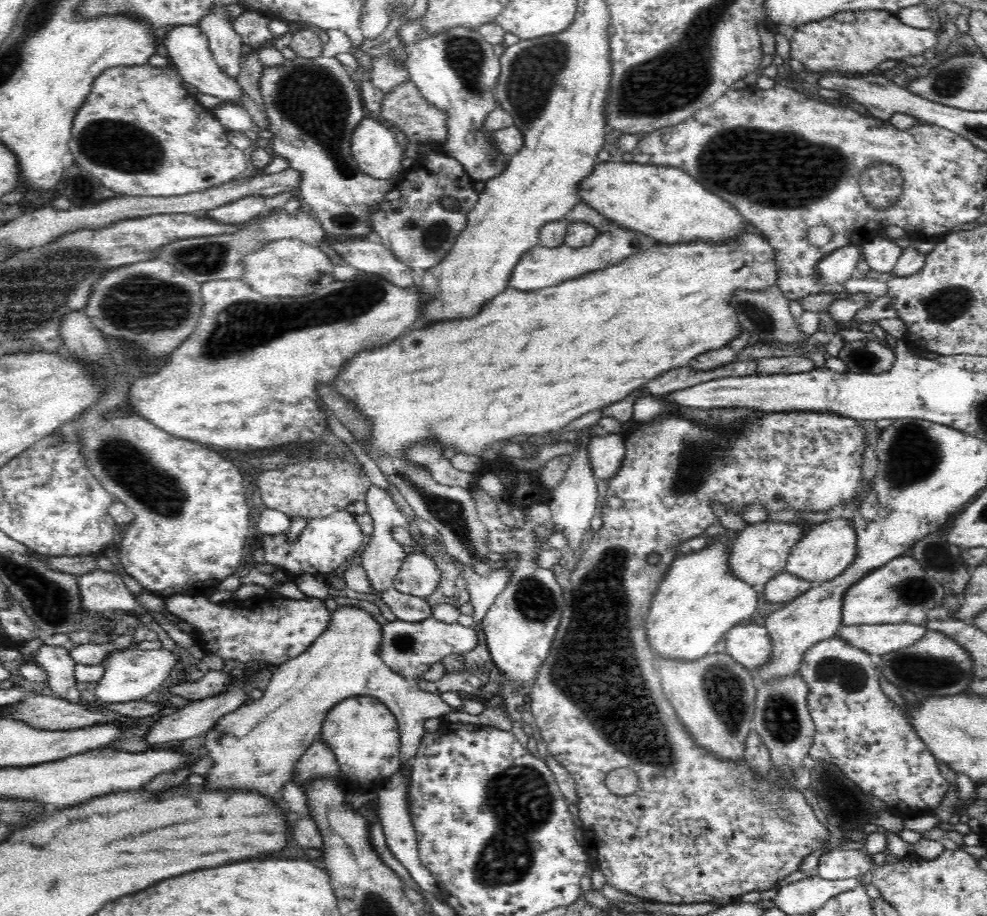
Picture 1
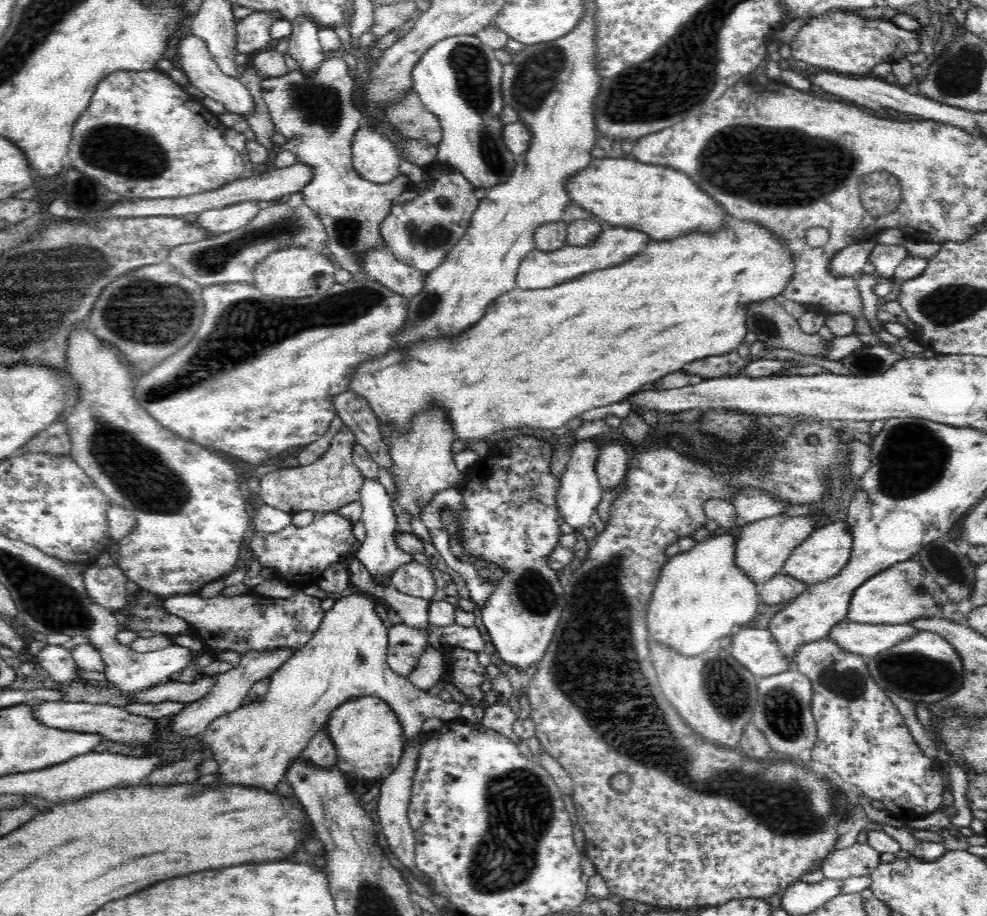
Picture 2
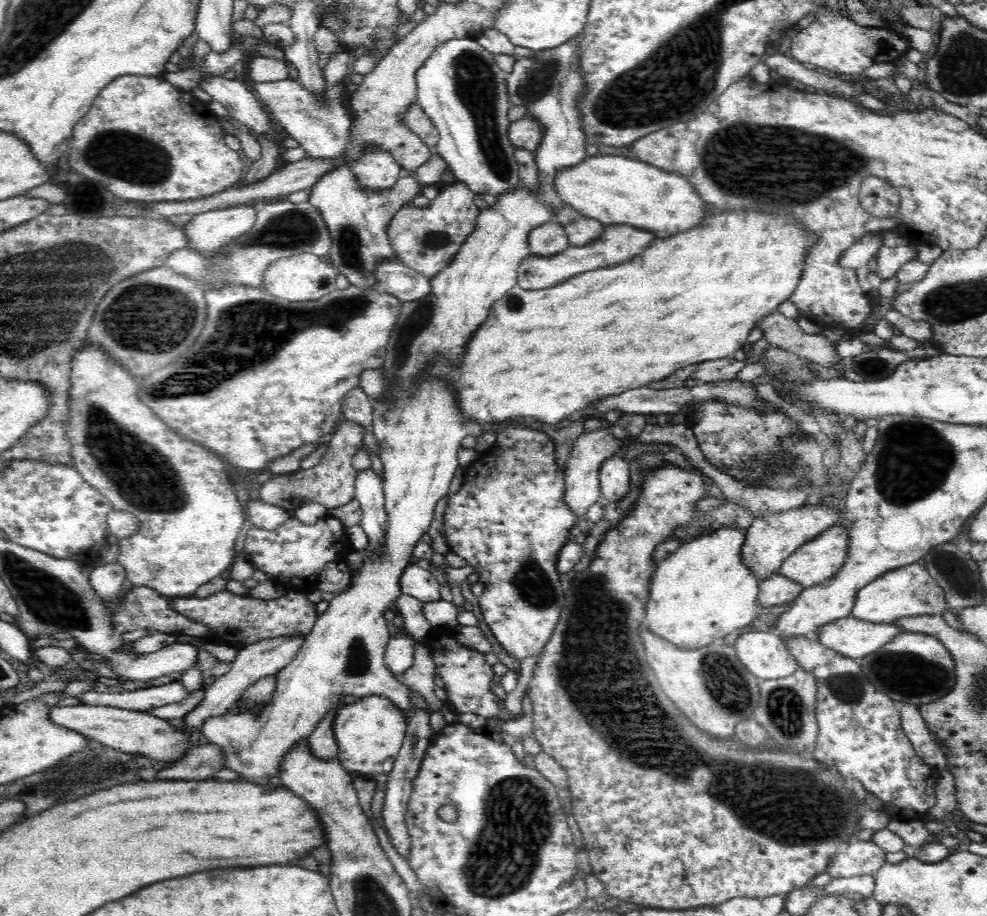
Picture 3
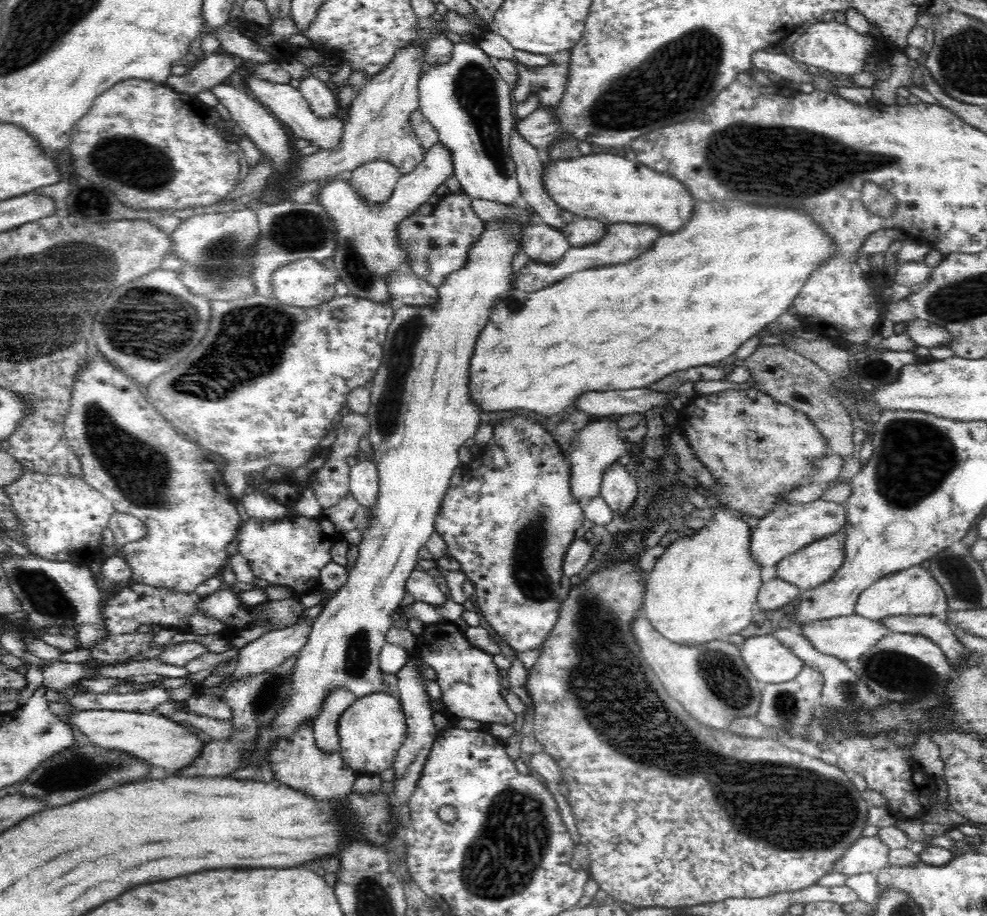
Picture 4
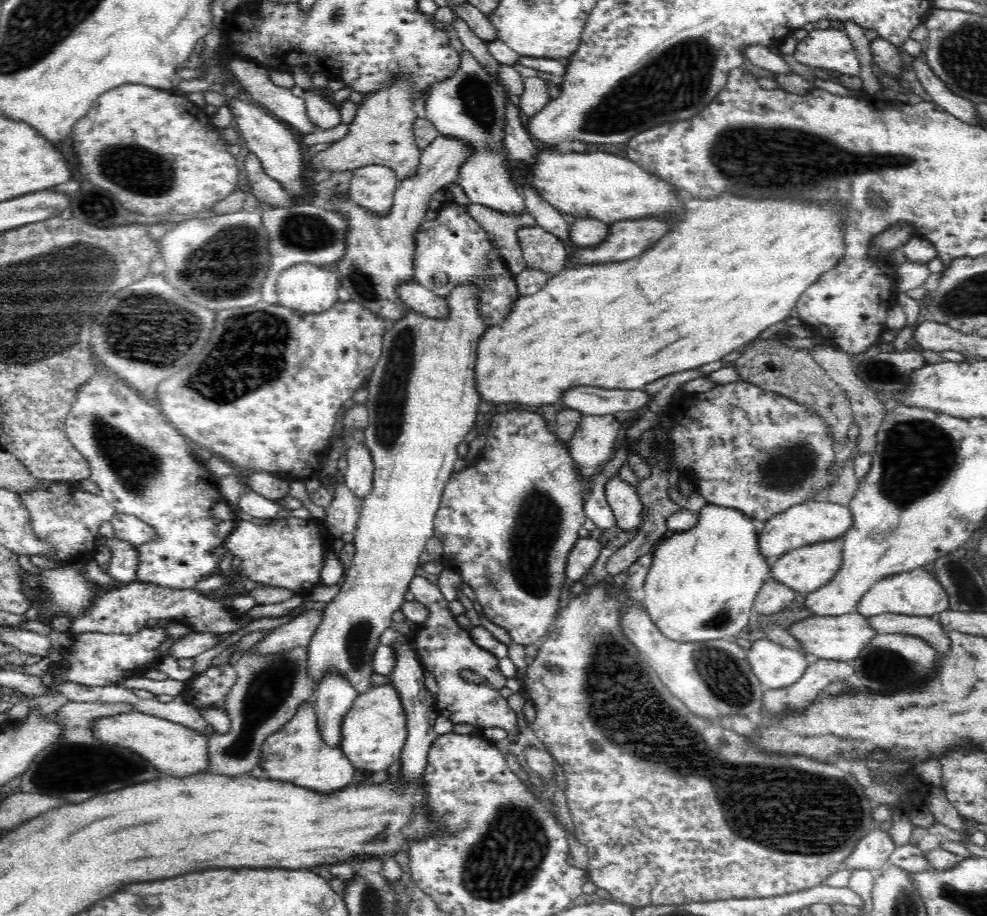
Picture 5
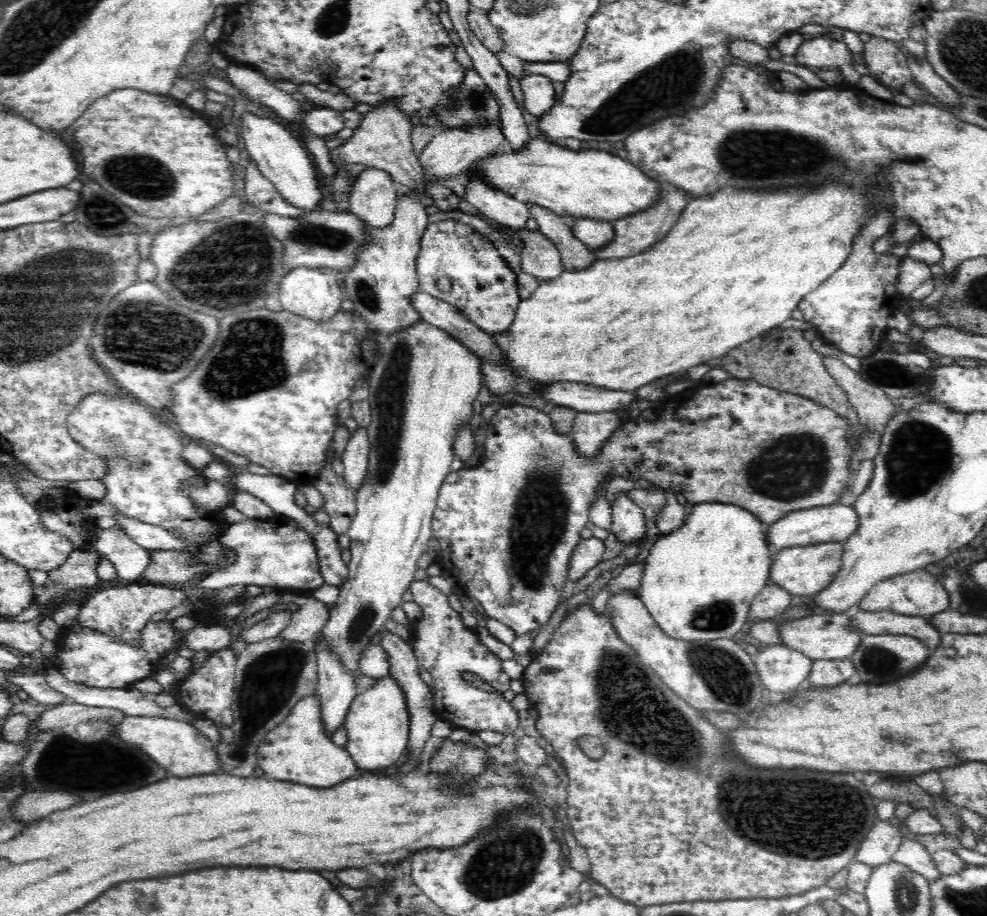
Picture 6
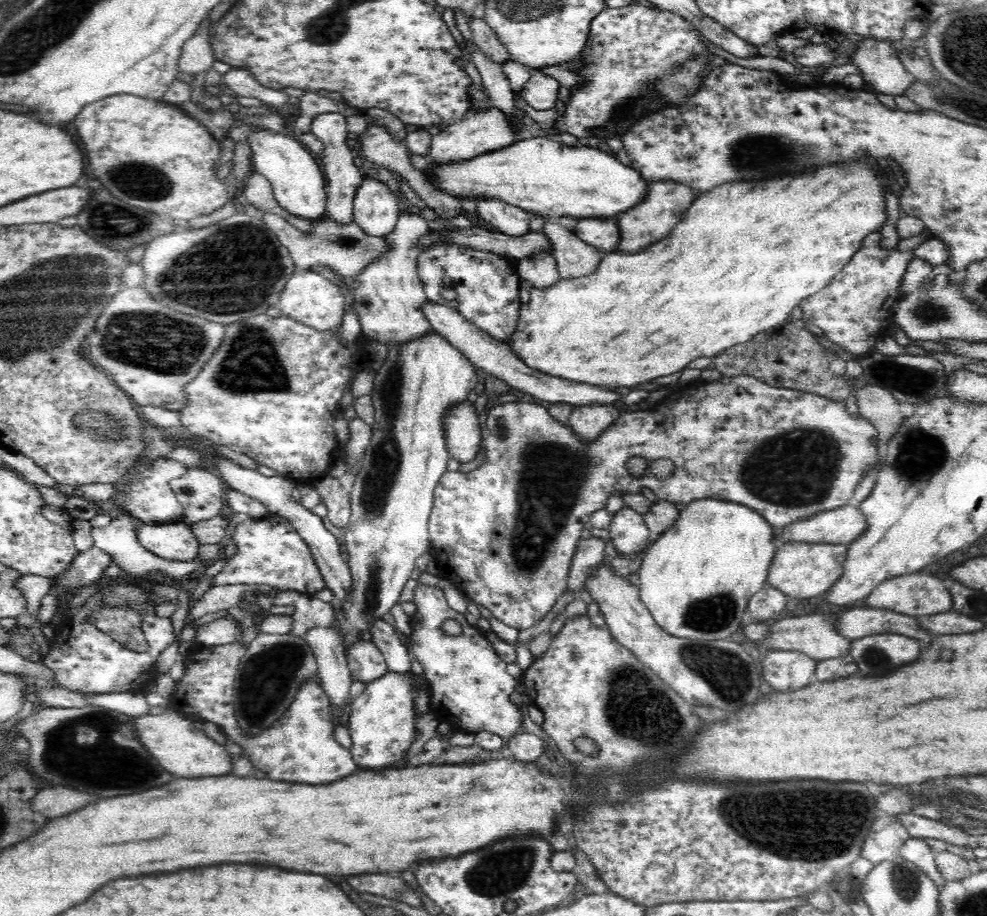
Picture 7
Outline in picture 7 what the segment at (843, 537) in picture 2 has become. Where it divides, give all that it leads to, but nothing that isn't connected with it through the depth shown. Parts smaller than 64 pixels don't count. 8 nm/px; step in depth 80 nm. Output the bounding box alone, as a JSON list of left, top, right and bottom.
[766,542,847,598]

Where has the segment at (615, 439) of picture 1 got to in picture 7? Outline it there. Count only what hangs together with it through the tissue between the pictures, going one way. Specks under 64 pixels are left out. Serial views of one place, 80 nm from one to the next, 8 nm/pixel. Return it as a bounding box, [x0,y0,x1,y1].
[609,505,652,554]

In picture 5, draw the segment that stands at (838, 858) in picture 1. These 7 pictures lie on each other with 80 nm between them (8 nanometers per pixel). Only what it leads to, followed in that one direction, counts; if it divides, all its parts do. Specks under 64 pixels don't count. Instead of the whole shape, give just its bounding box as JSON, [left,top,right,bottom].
[841,829,896,872]

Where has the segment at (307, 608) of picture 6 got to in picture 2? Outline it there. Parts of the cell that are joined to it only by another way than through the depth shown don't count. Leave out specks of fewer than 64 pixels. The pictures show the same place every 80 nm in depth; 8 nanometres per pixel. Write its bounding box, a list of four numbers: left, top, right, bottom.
[168,648,294,737]

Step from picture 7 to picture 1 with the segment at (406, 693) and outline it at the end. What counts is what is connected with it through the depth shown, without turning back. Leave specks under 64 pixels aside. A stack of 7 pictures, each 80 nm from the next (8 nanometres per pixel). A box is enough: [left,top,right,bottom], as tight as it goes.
[318,698,400,789]

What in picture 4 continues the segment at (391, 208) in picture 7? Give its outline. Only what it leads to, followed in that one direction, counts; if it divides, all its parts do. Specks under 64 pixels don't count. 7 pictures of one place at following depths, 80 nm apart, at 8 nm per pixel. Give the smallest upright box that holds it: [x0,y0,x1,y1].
[347,159,402,203]

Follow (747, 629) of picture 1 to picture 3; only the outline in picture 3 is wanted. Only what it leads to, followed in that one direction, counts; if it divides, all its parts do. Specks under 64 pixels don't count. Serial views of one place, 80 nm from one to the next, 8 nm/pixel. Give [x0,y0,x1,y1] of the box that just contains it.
[733,630,798,681]

